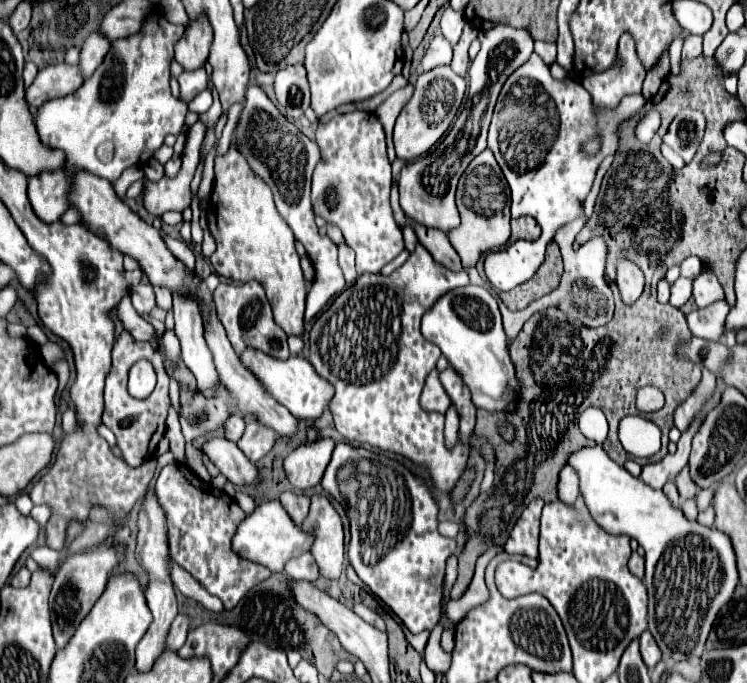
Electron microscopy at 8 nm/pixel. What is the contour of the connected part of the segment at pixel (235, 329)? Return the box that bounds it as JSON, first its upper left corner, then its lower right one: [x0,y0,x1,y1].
[214,282,290,360]

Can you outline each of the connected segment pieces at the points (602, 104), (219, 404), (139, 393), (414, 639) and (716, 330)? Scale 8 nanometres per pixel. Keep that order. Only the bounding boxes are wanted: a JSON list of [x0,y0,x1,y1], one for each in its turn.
[[582,34,646,108],[180,384,236,442],[130,370,156,398],[404,630,430,652],[686,300,730,340]]

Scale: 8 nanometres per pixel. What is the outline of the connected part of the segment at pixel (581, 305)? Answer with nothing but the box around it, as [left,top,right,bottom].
[498,214,614,340]

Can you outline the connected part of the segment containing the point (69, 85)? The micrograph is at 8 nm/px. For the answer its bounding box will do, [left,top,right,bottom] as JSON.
[26,64,84,108]

